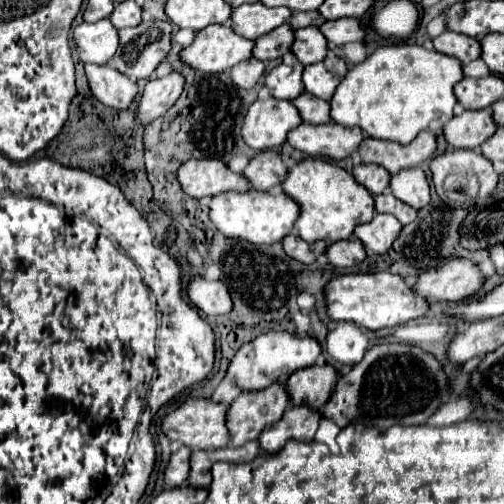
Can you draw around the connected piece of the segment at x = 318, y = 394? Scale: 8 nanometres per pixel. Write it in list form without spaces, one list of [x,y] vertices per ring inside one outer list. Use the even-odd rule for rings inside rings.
[[[329,363],[297,369],[287,381],[291,403],[309,405],[321,411],[331,397],[335,381],[337,381],[337,369]]]

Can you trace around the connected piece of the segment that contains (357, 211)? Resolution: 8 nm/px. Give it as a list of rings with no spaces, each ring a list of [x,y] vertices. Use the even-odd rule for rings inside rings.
[[[305,159],[291,167],[283,181],[283,191],[301,205],[301,215],[295,223],[295,229],[299,237],[309,243],[335,243],[341,239],[349,239],[357,225],[369,223],[369,219],[375,217],[373,195],[363,185],[357,185],[351,173],[323,159]]]

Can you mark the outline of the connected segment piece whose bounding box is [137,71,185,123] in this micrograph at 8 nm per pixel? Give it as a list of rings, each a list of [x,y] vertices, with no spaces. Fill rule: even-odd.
[[[169,73],[161,79],[153,79],[147,83],[145,93],[139,103],[139,123],[149,123],[163,115],[181,95],[185,85],[185,77],[181,73]]]

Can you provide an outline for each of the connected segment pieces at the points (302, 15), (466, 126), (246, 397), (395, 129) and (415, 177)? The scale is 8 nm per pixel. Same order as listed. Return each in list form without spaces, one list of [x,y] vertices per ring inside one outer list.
[[[295,11],[291,17],[291,27],[293,29],[301,29],[301,27],[309,27],[309,25],[321,27],[325,21],[327,19],[317,15],[317,11]]]
[[[491,109],[481,111],[463,111],[461,115],[453,117],[443,133],[451,147],[461,149],[477,149],[481,147],[493,133],[497,131],[497,125],[493,121]]]
[[[269,385],[269,389],[263,389],[261,393],[241,393],[227,411],[233,445],[239,447],[247,441],[257,439],[261,435],[261,429],[265,429],[271,423],[277,423],[287,407],[289,407],[289,397],[285,397],[285,385]]]
[[[401,43],[401,45],[377,47],[363,63],[353,65],[345,75],[345,79],[339,83],[331,99],[331,119],[339,125],[361,127],[369,137],[375,139],[409,143],[417,137],[417,133],[425,131],[433,119],[453,117],[453,107],[457,103],[453,87],[463,77],[465,75],[461,69],[461,61],[457,61],[457,57],[445,57],[443,53],[429,51],[421,45]]]
[[[421,167],[401,169],[401,173],[391,177],[391,191],[397,199],[401,199],[407,205],[413,205],[415,209],[425,207],[431,201],[429,195],[429,181]]]

